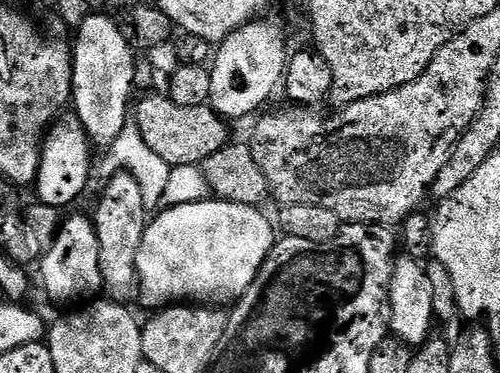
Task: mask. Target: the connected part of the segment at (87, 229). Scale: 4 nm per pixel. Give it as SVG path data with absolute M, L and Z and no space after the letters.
M73 215L60 224L41 259L41 287L57 303L73 303L76 299L88 300L92 291L100 292L99 237L94 220L85 215Z

